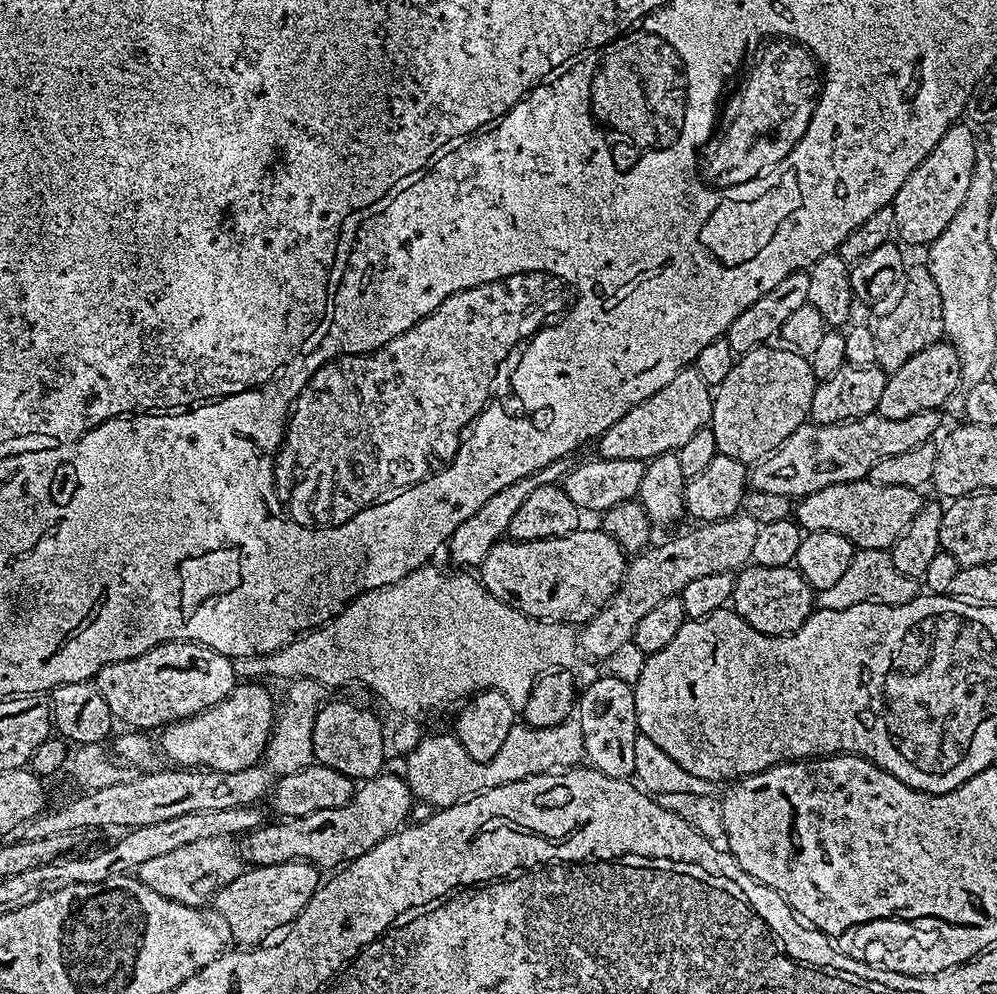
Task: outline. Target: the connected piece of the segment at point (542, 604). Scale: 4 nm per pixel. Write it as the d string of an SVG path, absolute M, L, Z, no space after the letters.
M603 530L584 531L548 540L501 539L479 565L478 579L487 592L522 614L583 626L606 607L626 577L626 553L620 543Z

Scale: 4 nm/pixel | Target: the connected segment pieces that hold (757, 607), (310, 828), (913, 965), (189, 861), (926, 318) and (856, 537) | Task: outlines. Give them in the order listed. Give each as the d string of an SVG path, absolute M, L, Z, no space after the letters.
M752 564L740 568L734 577L731 611L739 614L747 624L762 634L786 636L790 632L797 632L814 611L814 589L795 567L775 568Z
M403 775L373 776L355 789L346 805L314 810L305 816L280 822L284 824L261 824L243 837L242 856L252 866L274 866L291 860L303 860L305 864L314 864L321 870L336 870L366 854L366 850L374 850L374 846L378 846L378 842L387 836L399 832L409 819L407 816L412 804L414 797Z
M884 914L882 924L870 924L870 930L862 930L860 934L849 938L844 942L842 951L851 960L875 966L900 978L936 978L940 972L959 968L978 956L981 950L977 944L976 931L969 924L960 925L955 920L944 919L944 916L934 920L924 918L923 914Z
M226 836L198 838L198 842L190 842L190 846L178 846L178 850L162 854L162 858L153 858L150 861L152 866L150 890L179 904L200 908L203 900L211 901L216 893L230 882L234 882L234 878L238 878L240 873L245 871L245 861L238 855L237 845L235 848L232 844L235 843Z
M909 267L902 281L899 296L900 301L877 324L874 324L877 344L876 364L883 372L889 374L906 366L906 362L910 362L914 354L922 354L930 346L939 344L945 339L944 299L938 282L932 277L931 267Z
M870 478L862 480L851 480L845 484L831 484L822 490L812 492L809 496L803 497L795 505L794 516L801 529L808 532L833 532L842 534L857 549L862 548L882 548L891 549L892 545L898 542L898 538L904 536L904 531L914 522L914 518L922 507L921 493L914 488L906 486L886 486L876 484Z

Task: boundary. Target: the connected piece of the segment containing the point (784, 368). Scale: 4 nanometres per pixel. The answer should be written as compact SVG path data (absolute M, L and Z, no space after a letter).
M776 346L755 348L743 353L733 363L730 374L726 374L724 381L714 388L710 427L717 453L740 460L744 466L755 465L764 457L772 455L777 448L781 448L786 438L790 438L790 434L794 434L794 430L801 428L809 419L812 411L812 399L818 381L812 373L811 359L784 346L772 347Z

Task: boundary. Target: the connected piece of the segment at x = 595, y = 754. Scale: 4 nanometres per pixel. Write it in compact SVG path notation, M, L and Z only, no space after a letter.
M607 674L601 676L601 680L594 681L578 696L584 754L587 763L597 772L615 780L628 780L636 771L636 694L627 679Z

